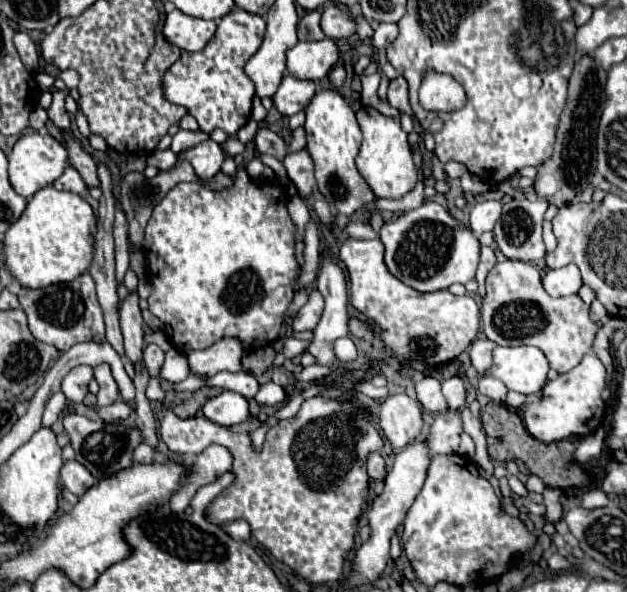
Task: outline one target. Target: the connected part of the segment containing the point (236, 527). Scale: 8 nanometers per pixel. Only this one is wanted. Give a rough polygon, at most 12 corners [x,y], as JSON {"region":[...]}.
{"region":[[245,520],[223,526],[235,540],[247,542],[251,528]]}

